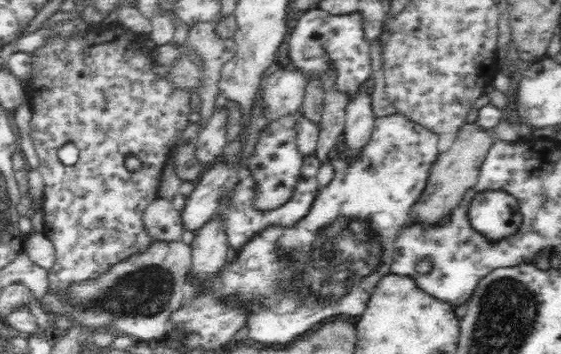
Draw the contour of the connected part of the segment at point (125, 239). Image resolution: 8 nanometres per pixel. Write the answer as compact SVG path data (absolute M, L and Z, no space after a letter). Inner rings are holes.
M106 26L101 27L94 27L89 30L85 30L83 34L77 34L77 36L73 36L73 38L67 38L67 40L63 40L62 38L51 38L45 46L41 46L41 48L37 48L35 52L31 53L31 59L33 59L33 78L31 78L31 82L27 84L26 92L28 96L28 100L30 100L31 104L31 120L29 122L29 128L30 128L30 137L33 141L33 145L35 146L35 151L37 151L37 156L40 160L40 163L38 165L39 172L43 175L44 180L44 189L43 189L43 200L41 200L41 208L43 210L44 214L44 229L43 233L49 240L53 243L54 246L54 263L52 267L49 267L48 270L48 279L49 279L49 289L51 290L51 293L55 291L55 293L62 293L66 289L73 288L73 286L79 286L81 282L86 281L93 281L97 280L97 278L101 278L103 274L107 274L109 270L111 270L111 266L115 266L118 262L121 262L125 260L125 258L129 258L129 256L133 256L133 254L139 254L145 250L145 248L149 248L151 244L154 243L153 237L149 235L149 231L145 229L145 226L143 226L143 212L145 212L145 208L155 200L155 198L158 198L158 186L161 176L161 171L163 168L163 165L166 163L166 160L168 159L169 154L172 152L173 148L177 145L178 136L180 135L180 132L184 130L185 127L189 126L189 116L193 115L195 113L195 98L186 90L181 90L180 88L177 88L176 86L173 86L170 84L170 82L167 82L164 80L164 74L168 71L169 65L165 64L159 64L157 61L155 61L155 57L153 58L151 56L152 49L147 49L145 47L145 40L149 38L149 35L147 34L137 34L132 33L128 29L125 29L125 27L122 26L111 26L111 28L107 28ZM65 142L73 142L75 146L77 147L77 150L79 150L79 159L75 164L72 166L67 166L67 164L63 164L61 160L59 159L59 156L57 155L57 152L59 152L59 149L61 146L65 146ZM131 154L137 156L139 160L141 161L141 168L131 171L127 169L125 166L125 158L127 156L131 156Z

